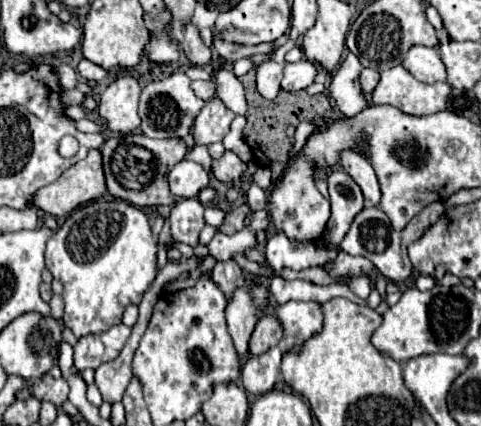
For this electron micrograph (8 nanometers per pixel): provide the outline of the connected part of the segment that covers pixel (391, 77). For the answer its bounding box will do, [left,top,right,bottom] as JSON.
[371,65,451,115]

